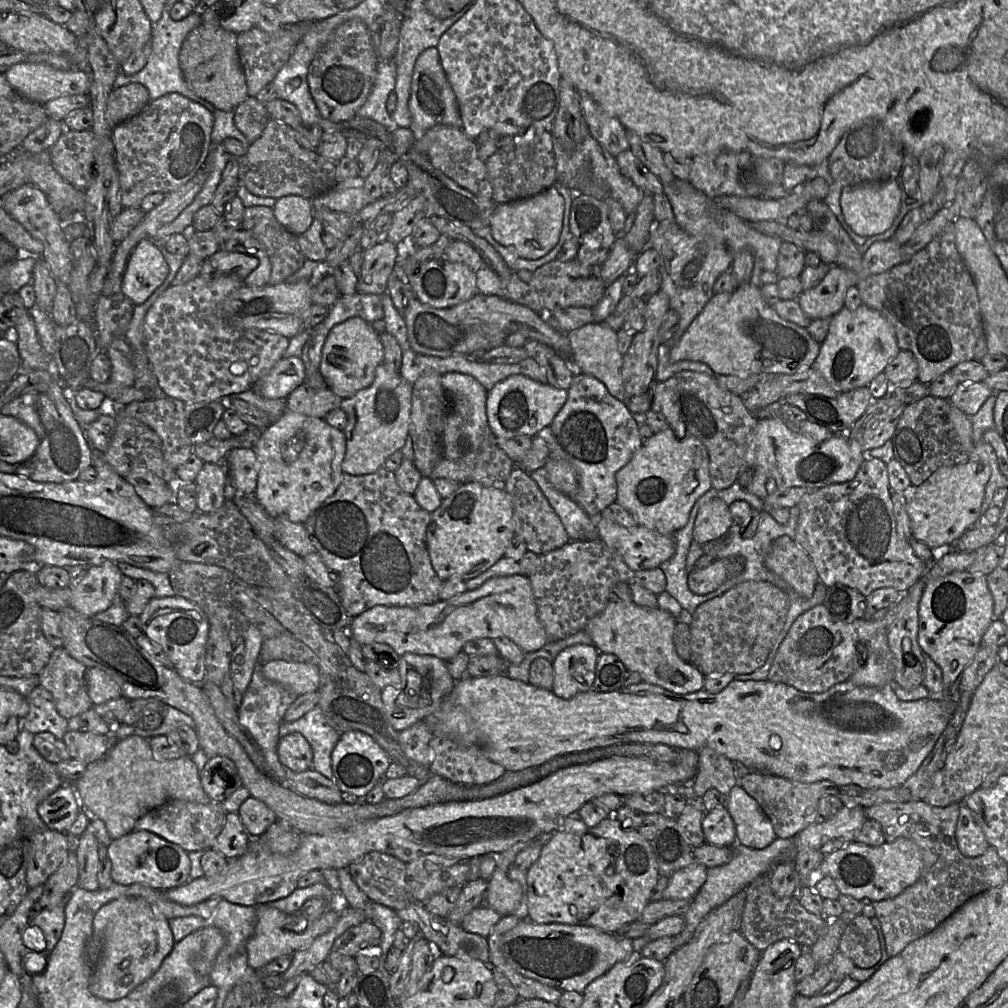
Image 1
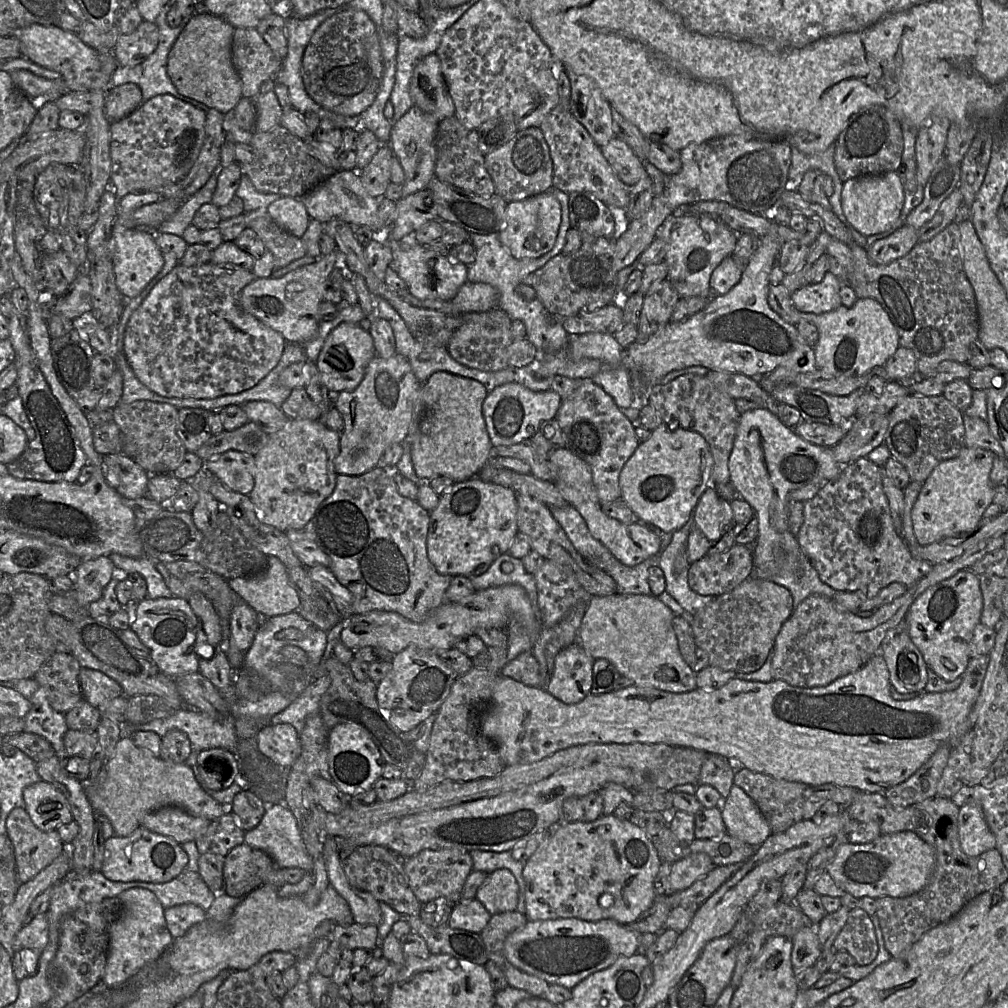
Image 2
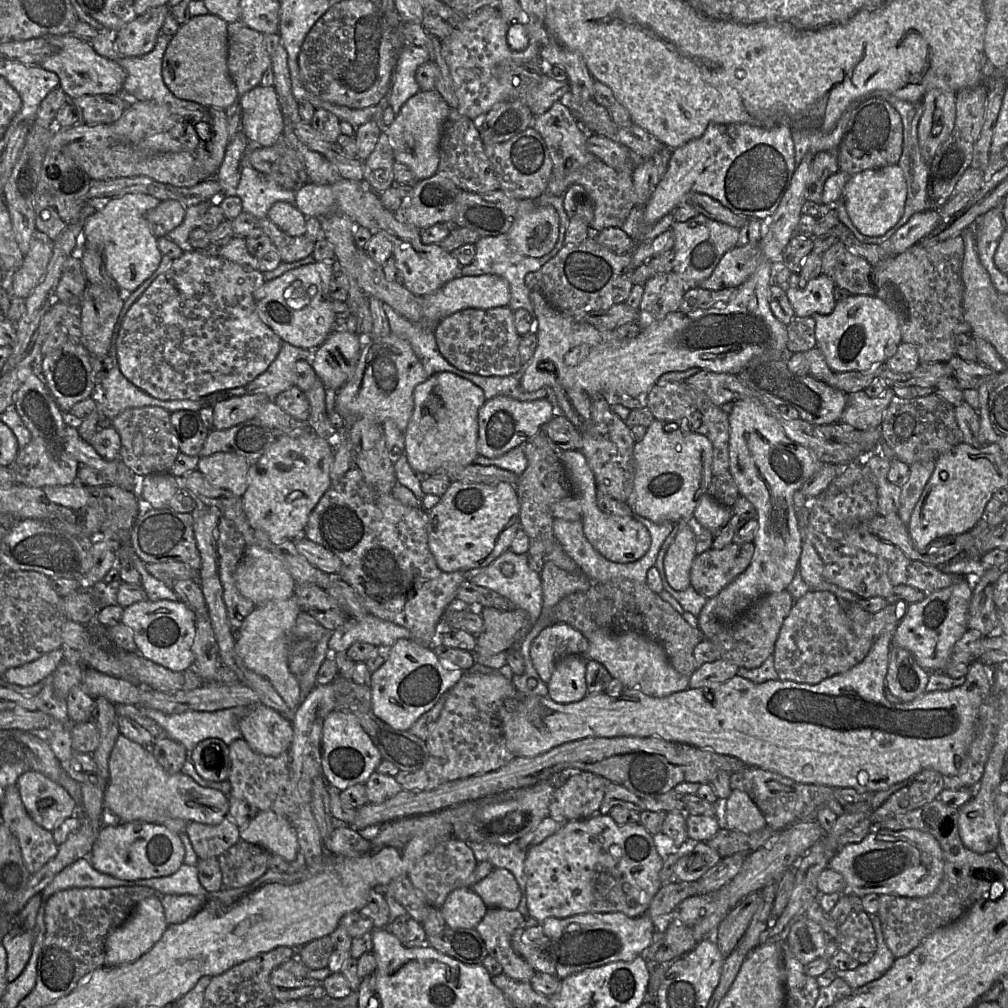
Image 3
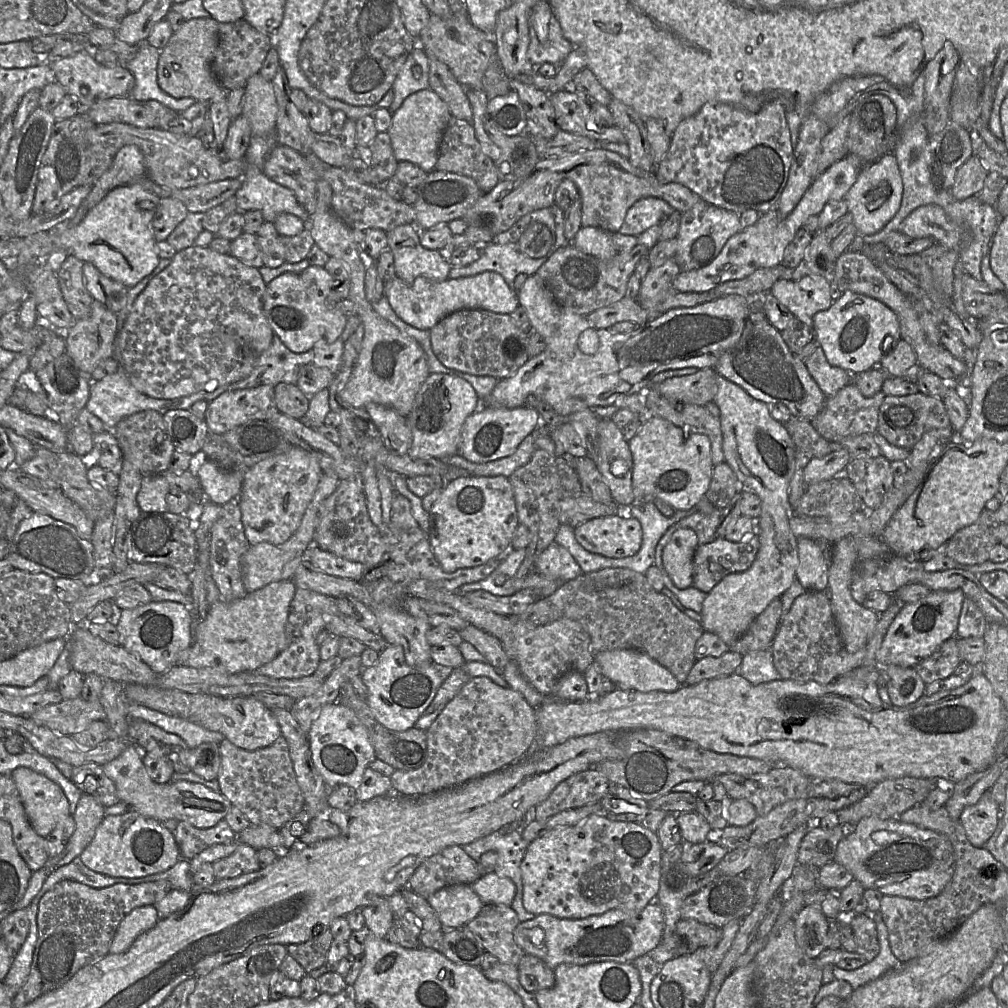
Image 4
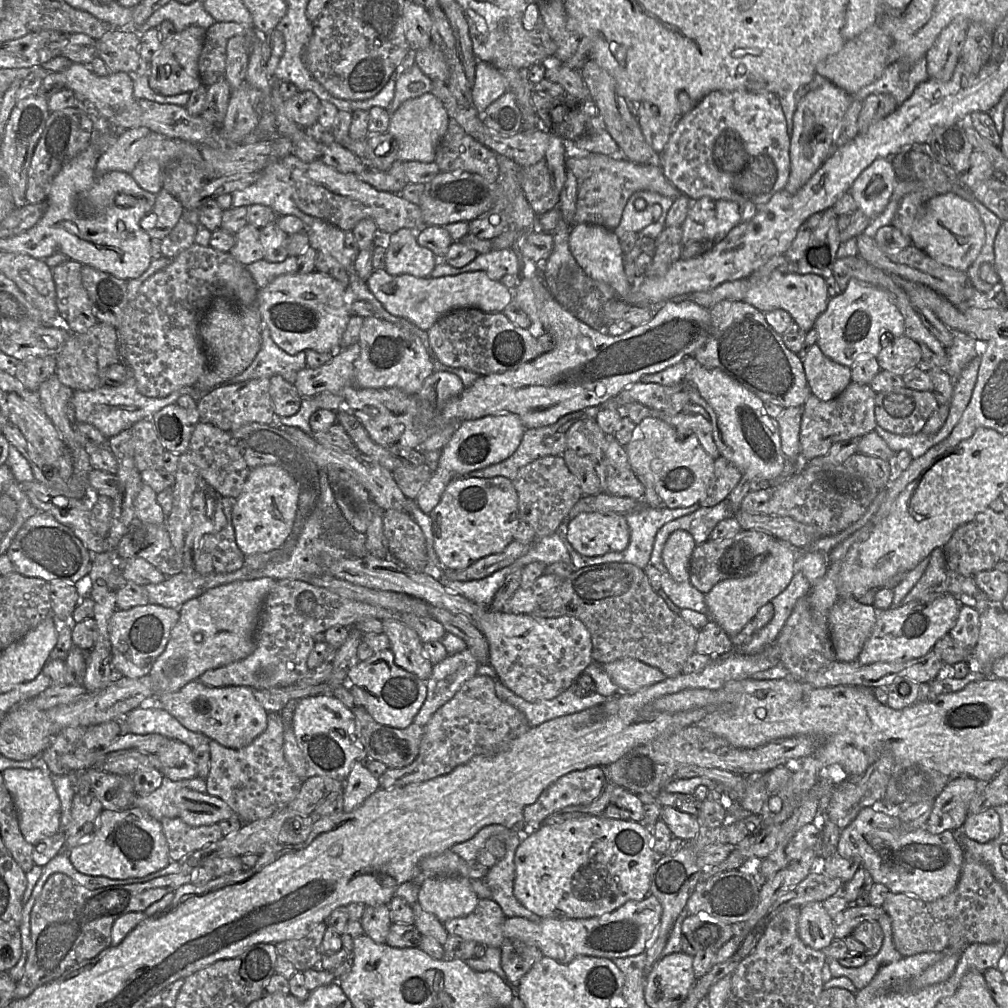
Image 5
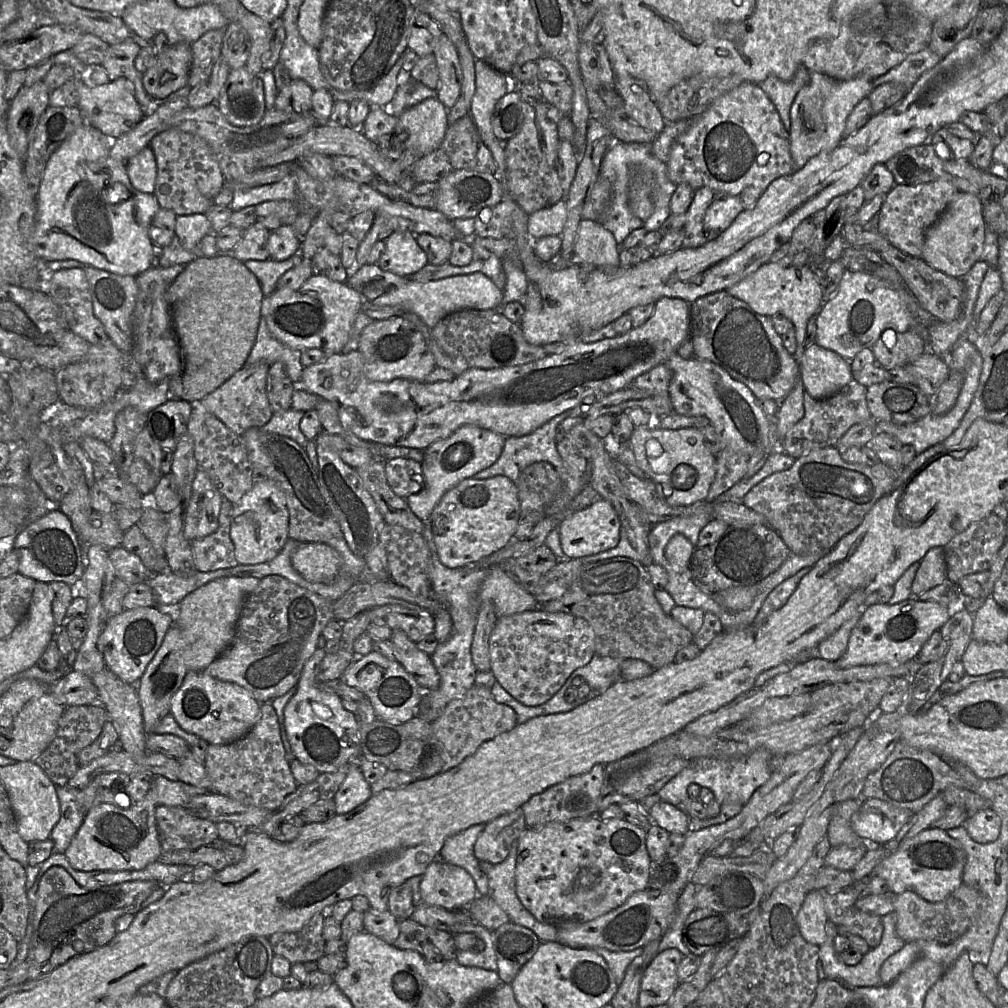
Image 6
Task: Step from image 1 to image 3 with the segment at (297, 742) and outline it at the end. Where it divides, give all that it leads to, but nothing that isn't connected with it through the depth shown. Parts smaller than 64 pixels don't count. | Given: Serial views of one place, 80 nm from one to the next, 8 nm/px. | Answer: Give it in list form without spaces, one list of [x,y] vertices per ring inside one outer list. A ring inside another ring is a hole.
[[[257,704],[240,720],[241,738],[250,748],[266,756],[277,757],[289,751],[293,726],[277,711]]]

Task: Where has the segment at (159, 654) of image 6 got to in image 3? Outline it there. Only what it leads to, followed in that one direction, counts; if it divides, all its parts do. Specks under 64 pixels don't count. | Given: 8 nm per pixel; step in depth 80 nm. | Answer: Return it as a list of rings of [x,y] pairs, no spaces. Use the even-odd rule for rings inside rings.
[[[294,594],[287,600],[269,601],[255,606],[235,631],[235,652],[244,665],[267,678],[288,708],[294,710],[301,702],[300,684],[288,668],[288,659],[293,644],[296,618],[300,613],[298,598]]]

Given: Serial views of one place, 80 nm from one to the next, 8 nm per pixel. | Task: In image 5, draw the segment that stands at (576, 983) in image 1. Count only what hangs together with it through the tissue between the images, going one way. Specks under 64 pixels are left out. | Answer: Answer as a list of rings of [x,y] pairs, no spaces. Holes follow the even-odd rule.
[[[651,893],[642,900],[630,900],[614,911],[600,917],[584,919],[541,918],[531,921],[506,917],[504,937],[517,938],[537,947],[543,956],[560,963],[569,963],[578,956],[608,959],[636,956],[644,953],[654,940],[662,917],[662,906]]]

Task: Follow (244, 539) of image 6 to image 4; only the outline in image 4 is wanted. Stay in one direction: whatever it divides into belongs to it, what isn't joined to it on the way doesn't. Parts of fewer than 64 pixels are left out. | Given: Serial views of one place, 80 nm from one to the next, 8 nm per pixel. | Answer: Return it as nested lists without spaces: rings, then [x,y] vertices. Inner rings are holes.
[[[297,446],[247,469],[237,500],[249,544],[266,542],[278,546],[286,543],[298,529],[322,476],[318,460]]]

